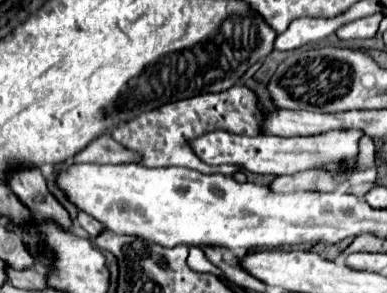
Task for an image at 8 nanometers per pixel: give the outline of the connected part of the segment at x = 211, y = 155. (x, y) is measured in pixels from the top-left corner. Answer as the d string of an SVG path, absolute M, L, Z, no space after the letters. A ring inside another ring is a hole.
M211 131L205 133L201 139L195 139L193 149L197 151L199 159L205 161L207 165L235 163L241 165L243 171L251 171L251 173L293 175L297 171L327 167L331 163L355 159L359 155L359 137L361 131L327 131L309 137L277 137L277 135L241 137L241 135L231 135L227 131Z

